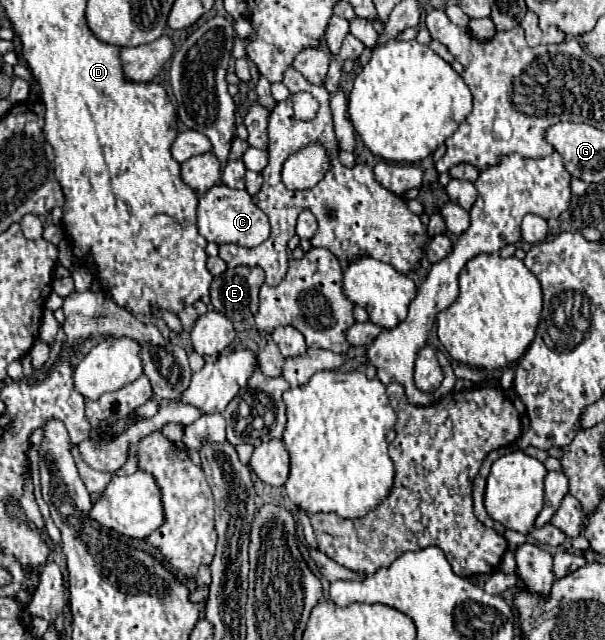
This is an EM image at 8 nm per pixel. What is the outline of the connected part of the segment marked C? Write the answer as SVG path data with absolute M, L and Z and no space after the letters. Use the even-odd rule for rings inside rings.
M224 184L212 186L198 204L198 232L216 244L236 244L236 246L258 246L262 244L268 234L268 218L266 214L252 202L252 196L246 190L232 190Z

